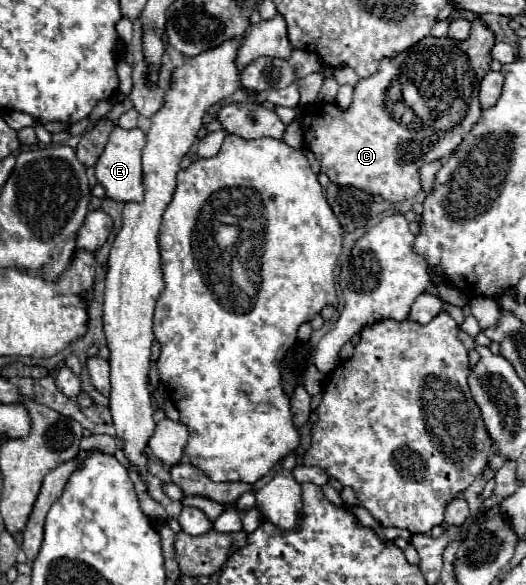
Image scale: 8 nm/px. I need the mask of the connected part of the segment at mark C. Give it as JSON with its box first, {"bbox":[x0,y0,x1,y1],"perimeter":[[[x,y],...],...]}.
{"bbox":[304,16,496,202],"perimeter":[[[478,16],[472,20],[470,36],[466,40],[426,36],[402,54],[382,58],[376,74],[358,80],[354,100],[346,110],[340,110],[334,102],[316,102],[304,108],[304,144],[320,160],[322,172],[338,186],[354,186],[372,196],[382,196],[388,202],[414,198],[422,190],[420,168],[432,160],[452,154],[452,150],[456,150],[456,146],[478,122],[482,114],[478,90],[484,74],[490,70],[490,50],[494,42],[496,34]]]}

